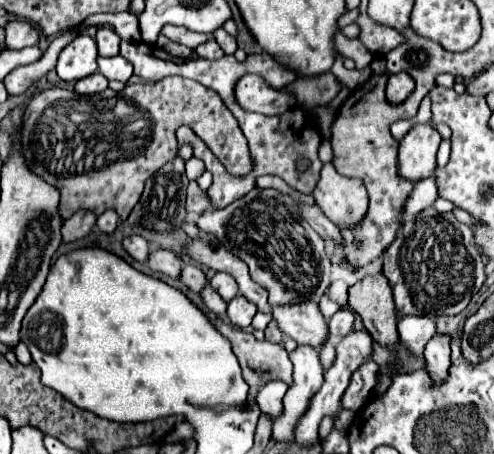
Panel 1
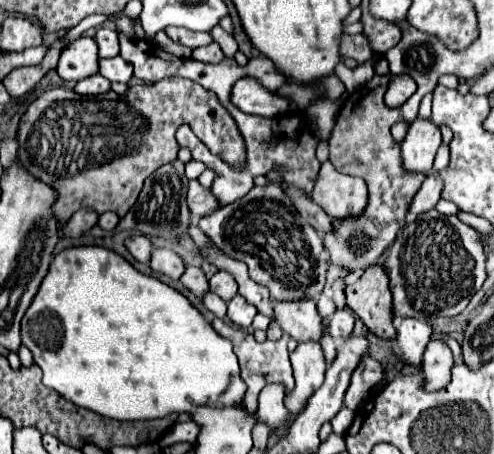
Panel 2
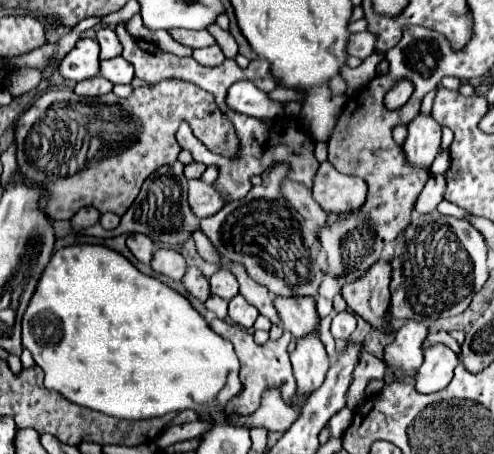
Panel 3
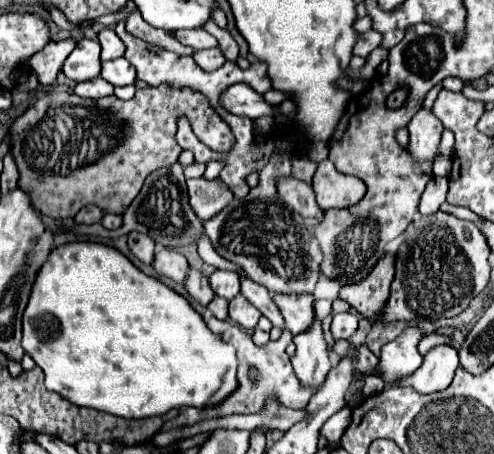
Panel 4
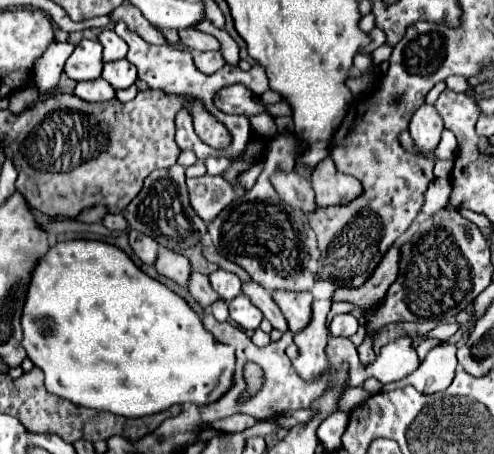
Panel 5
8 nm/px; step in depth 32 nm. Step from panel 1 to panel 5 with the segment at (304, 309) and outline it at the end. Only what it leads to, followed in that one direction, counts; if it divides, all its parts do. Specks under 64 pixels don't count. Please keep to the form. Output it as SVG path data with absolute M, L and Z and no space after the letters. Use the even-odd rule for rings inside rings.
M274 290L272 292L274 302L282 310L282 314L288 318L290 332L300 332L312 316L312 294L310 292L290 292L290 290Z

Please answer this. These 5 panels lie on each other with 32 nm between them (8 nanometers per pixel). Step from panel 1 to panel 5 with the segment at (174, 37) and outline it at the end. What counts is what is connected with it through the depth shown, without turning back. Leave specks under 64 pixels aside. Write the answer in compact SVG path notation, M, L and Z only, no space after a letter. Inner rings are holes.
M180 30L180 40L184 46L188 46L194 52L210 52L210 50L220 50L220 42L204 32L196 32L196 30Z

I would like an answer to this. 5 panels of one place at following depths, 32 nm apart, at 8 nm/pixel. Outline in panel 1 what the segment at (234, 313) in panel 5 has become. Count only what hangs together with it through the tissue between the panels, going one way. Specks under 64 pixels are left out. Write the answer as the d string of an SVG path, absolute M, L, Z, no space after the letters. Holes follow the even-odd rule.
M240 294L228 302L228 318L234 326L248 328L254 314L256 314L256 306L252 306L252 302L244 300L244 296L240 296Z

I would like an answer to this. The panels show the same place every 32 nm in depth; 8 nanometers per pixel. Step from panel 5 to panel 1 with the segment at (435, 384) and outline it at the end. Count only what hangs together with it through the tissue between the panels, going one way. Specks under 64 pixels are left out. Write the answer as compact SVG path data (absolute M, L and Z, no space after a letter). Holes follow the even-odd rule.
M436 334L432 340L426 344L424 350L424 360L426 360L426 372L434 384L444 384L448 380L448 370L450 370L450 336Z

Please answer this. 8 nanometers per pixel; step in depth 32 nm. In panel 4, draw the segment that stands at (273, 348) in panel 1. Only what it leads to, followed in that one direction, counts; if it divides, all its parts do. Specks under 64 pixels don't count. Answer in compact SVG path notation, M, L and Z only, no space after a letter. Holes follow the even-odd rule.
M210 316L206 320L206 326L216 334L220 336L224 342L232 344L236 348L236 356L238 356L238 388L228 396L224 398L224 402L212 406L212 408L184 408L180 410L180 414L174 418L174 420L168 420L160 432L170 432L170 430L176 430L176 428L186 428L186 426L192 426L200 420L212 420L212 418L222 418L222 416L230 416L230 414L258 414L264 410L266 402L270 398L278 400L282 406L286 408L306 408L310 398L320 390L320 386L304 386L294 370L292 370L292 364L290 364L290 358L286 354L286 346L292 342L292 332L284 330L280 340L276 342L268 342L266 346L256 346L250 338L250 334L246 334L246 330L242 330L240 326L232 326L230 322L218 322L214 316ZM256 366L258 368L258 376L256 376L256 382L248 380L248 368Z

